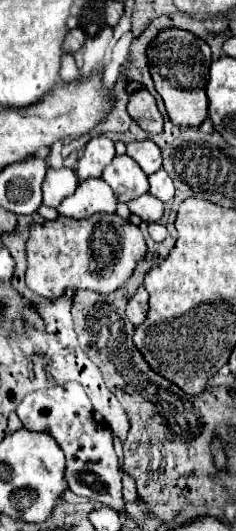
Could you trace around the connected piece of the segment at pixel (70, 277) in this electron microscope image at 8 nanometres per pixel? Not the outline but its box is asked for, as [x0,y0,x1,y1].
[26,214,146,300]

